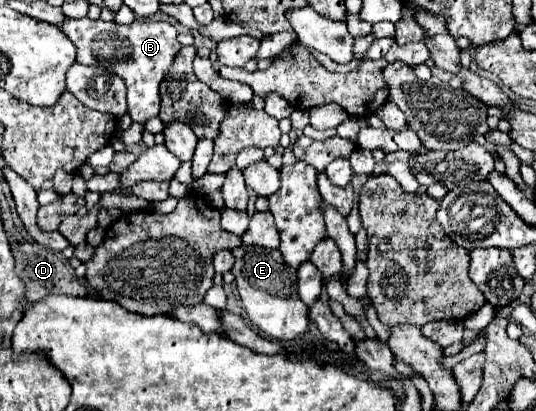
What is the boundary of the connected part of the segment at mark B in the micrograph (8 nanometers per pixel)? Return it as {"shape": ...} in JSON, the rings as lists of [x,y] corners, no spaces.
{"shape":[[[66,18],[60,30],[78,48],[76,54],[78,64],[110,68],[114,74],[124,78],[128,86],[128,114],[134,122],[142,124],[158,116],[160,108],[158,86],[162,82],[162,76],[166,74],[166,68],[170,68],[174,54],[182,48],[176,40],[176,28],[172,24],[134,20],[128,26],[120,26],[116,22],[104,22],[104,20]]]}

